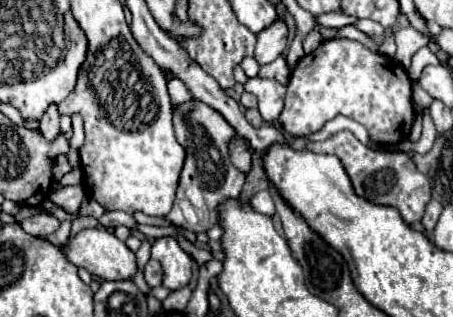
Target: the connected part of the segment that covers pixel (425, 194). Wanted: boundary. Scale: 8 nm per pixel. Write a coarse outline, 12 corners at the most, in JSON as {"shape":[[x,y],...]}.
{"shape":[[351,131],[295,151],[339,157],[355,195],[423,219],[431,183],[407,153],[373,151]]}

